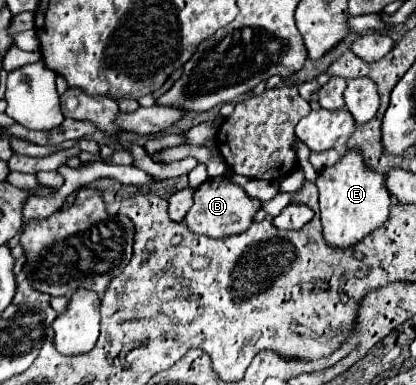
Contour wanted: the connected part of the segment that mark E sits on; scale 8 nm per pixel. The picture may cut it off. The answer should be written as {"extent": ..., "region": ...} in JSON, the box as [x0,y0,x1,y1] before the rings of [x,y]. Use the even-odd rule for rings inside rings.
{"extent":[315,151,391,249],"region":[[[347,151],[337,165],[323,169],[315,183],[319,189],[323,237],[333,249],[351,249],[387,221],[391,195],[385,187],[385,177],[379,177],[375,171],[371,173],[357,151]]]}

